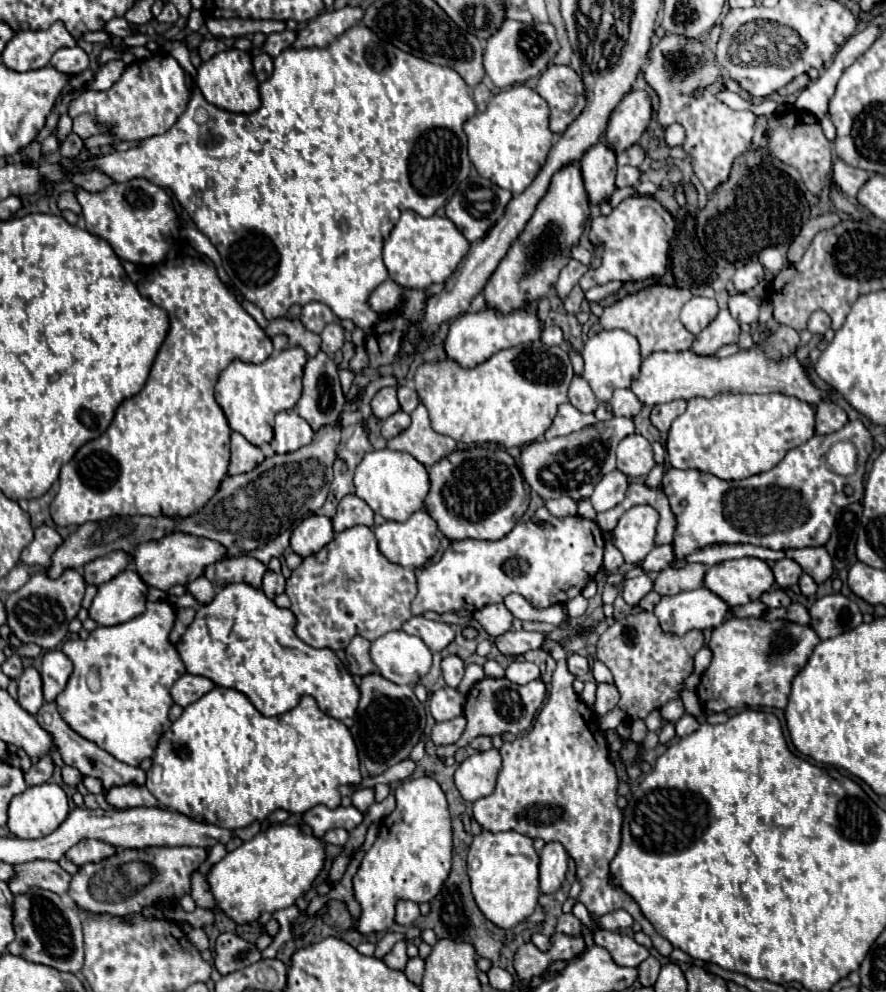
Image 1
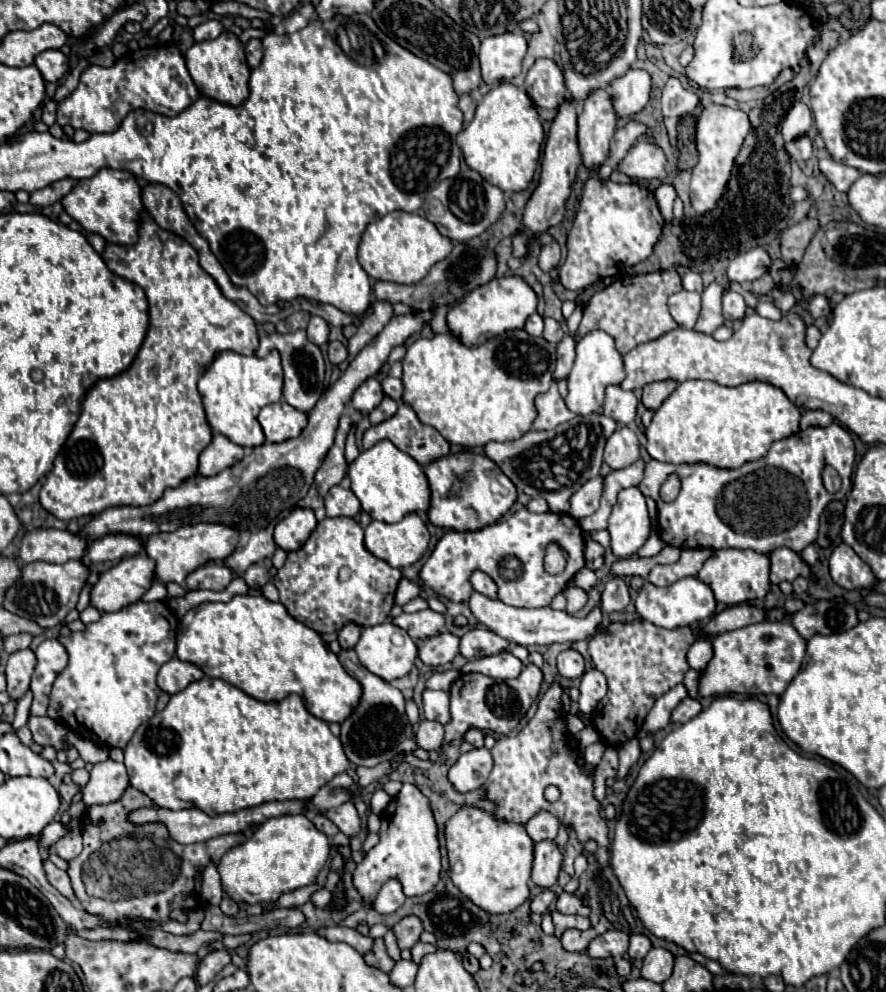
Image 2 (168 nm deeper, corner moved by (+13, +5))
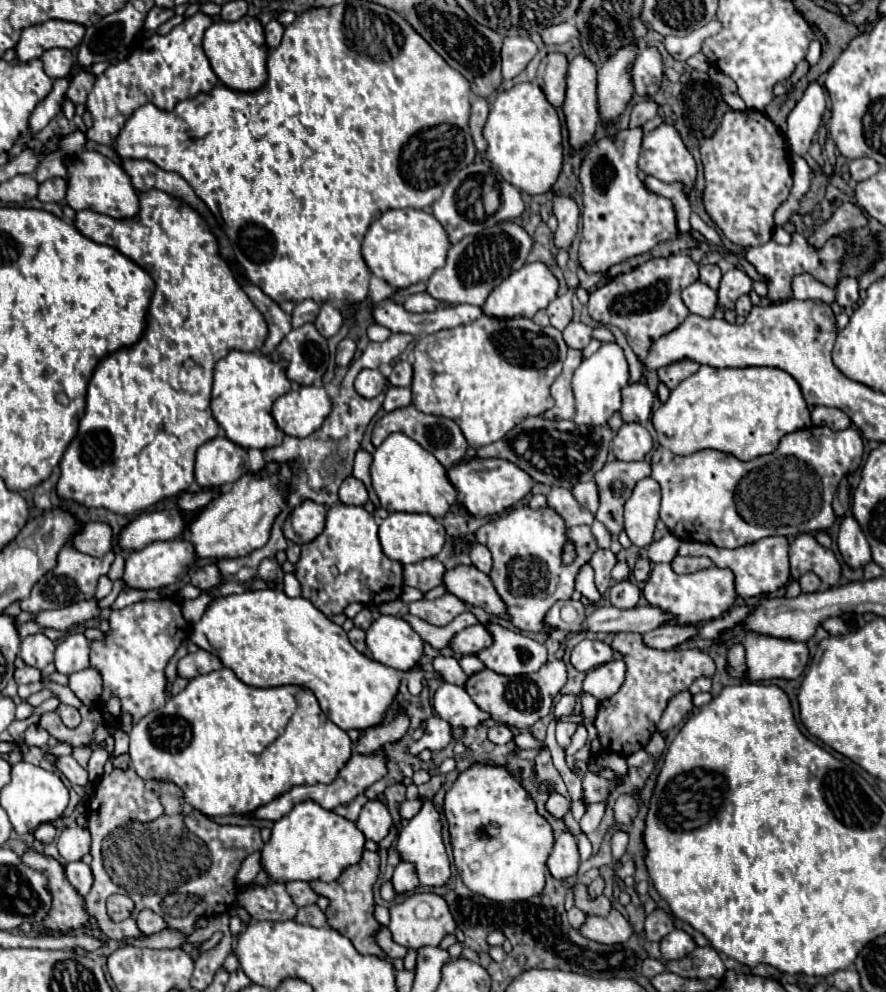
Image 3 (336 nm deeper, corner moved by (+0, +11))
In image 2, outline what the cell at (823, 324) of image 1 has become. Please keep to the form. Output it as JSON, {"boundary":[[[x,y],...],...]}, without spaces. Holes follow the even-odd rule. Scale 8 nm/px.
{"boundary":[[[814,295],[814,299],[810,301],[810,313],[812,313],[812,317],[824,317],[824,315],[828,315],[830,313],[830,301],[828,301],[828,297],[824,297],[824,295]]]}

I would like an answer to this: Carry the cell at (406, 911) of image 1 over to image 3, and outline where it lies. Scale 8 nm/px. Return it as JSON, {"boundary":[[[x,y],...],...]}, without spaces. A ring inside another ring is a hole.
{"boundary":[[[401,861],[397,867],[395,867],[395,873],[393,873],[393,889],[397,895],[403,895],[403,893],[411,893],[419,887],[419,879],[417,879],[417,873],[415,873],[415,867],[407,861]]]}

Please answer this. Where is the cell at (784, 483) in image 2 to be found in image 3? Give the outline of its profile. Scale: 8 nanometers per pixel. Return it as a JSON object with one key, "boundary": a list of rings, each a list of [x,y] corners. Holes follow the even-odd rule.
{"boundary":[[[809,427],[785,435],[773,453],[761,455],[753,461],[739,461],[733,455],[713,449],[703,449],[693,455],[679,457],[667,451],[665,447],[657,447],[651,455],[651,477],[661,485],[661,519],[677,539],[737,549],[743,545],[757,543],[759,539],[769,535],[795,537],[801,533],[827,531],[835,523],[831,501],[837,493],[837,487],[843,477],[859,469],[861,459],[863,439],[855,427],[847,427],[843,431],[831,431],[829,427]]]}

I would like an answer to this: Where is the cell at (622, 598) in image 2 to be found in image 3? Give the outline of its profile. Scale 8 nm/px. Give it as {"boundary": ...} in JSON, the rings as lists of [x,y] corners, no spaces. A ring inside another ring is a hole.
{"boundary":[[[623,579],[623,581],[617,581],[611,589],[609,589],[609,599],[611,599],[611,605],[619,607],[619,609],[631,609],[637,605],[639,601],[639,587],[629,581],[629,579]]]}

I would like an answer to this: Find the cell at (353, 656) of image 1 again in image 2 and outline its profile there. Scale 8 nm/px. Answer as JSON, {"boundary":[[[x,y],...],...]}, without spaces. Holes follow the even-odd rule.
{"boundary":[[[354,623],[344,625],[344,627],[338,631],[340,647],[342,647],[342,649],[350,649],[350,647],[354,647],[354,645],[358,643],[358,639],[360,639],[360,631],[362,631],[360,625],[354,625]]]}

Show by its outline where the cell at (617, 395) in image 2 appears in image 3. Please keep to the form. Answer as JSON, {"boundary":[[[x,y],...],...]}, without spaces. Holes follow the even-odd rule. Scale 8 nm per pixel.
{"boundary":[[[629,383],[621,389],[623,393],[623,405],[621,405],[621,417],[625,423],[631,421],[647,421],[651,415],[651,403],[653,393],[645,383]]]}

